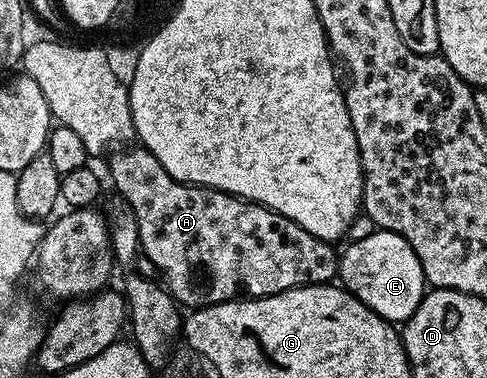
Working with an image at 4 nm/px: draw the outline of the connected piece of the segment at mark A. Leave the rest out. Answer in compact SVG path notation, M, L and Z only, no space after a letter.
M142 145L116 150L110 159L111 183L119 190L116 191L118 198L135 215L142 254L147 254L148 261L163 274L163 286L184 308L198 309L240 297L263 299L266 295L280 295L294 287L327 285L336 278L339 269L336 248L301 229L297 221L259 203L250 203L248 199L239 199L212 187L179 183L165 173L165 165L161 165L161 161L157 161L157 157Z

